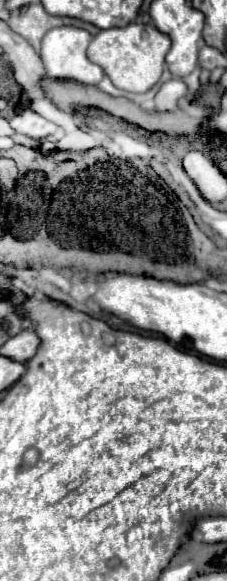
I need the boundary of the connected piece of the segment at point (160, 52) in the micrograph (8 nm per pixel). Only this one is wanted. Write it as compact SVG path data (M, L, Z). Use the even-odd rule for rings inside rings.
M131 22L121 28L101 30L98 33L91 34L87 58L99 64L117 88L127 92L147 92L161 80L165 68L165 54L171 48L171 38L167 34L161 34L153 24L139 22Z

